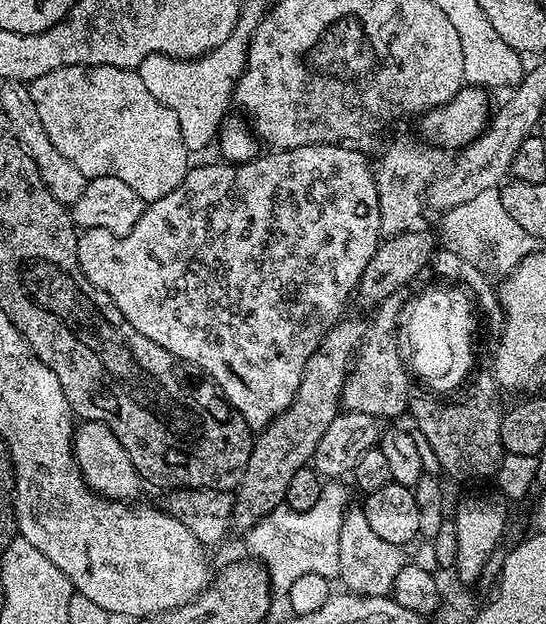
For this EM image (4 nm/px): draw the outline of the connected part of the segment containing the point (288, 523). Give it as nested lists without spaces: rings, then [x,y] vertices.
[[[326,482],[319,501],[315,501],[311,509],[296,511],[282,505],[244,532],[245,547],[250,551],[246,552],[269,571],[274,596],[288,596],[291,584],[307,573],[319,573],[319,577],[330,581],[338,578],[339,528],[351,507],[349,491],[341,483],[344,482]]]

